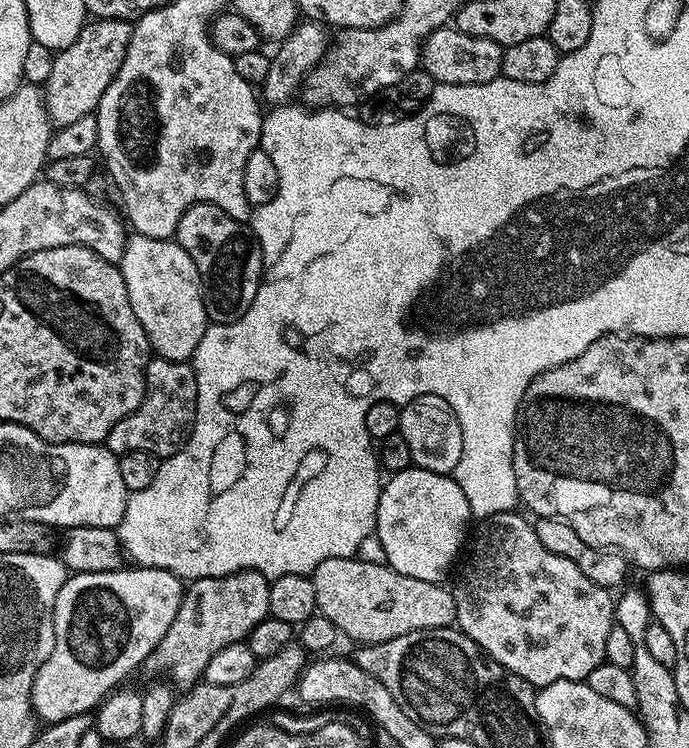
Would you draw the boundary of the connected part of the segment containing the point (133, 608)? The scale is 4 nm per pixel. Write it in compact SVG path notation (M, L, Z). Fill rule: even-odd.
M121 566L112 572L77 572L64 581L52 607L54 650L42 662L32 683L30 703L37 721L57 724L66 718L91 713L136 667L143 665L152 651L162 642L170 622L184 601L186 584L170 570Z

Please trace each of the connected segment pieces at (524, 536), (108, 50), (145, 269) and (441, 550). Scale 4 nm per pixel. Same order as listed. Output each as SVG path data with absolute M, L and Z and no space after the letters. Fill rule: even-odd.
M513 510L483 517L471 533L459 561L456 585L450 591L456 603L456 624L493 660L539 690L559 680L587 681L594 666L605 663L606 634L614 623L614 596L598 586L570 558L546 550L535 527Z
M96 18L85 23L73 44L55 53L50 78L42 86L44 105L53 125L65 128L70 122L78 122L78 118L95 113L102 94L106 94L106 86L114 82L131 41L132 24L129 21Z
M135 234L127 237L124 256L118 265L134 306L134 318L142 322L151 351L165 360L191 361L202 334L209 326L204 309L200 275L186 250L175 239L159 240Z
M411 466L389 478L374 508L374 532L382 542L387 564L407 577L441 583L467 541L472 522L469 502L451 475Z

